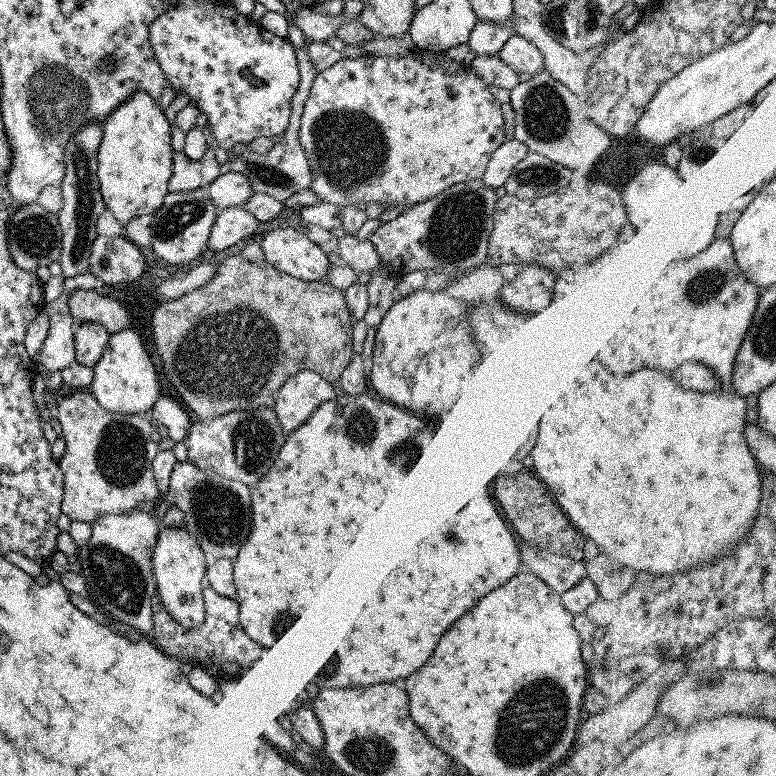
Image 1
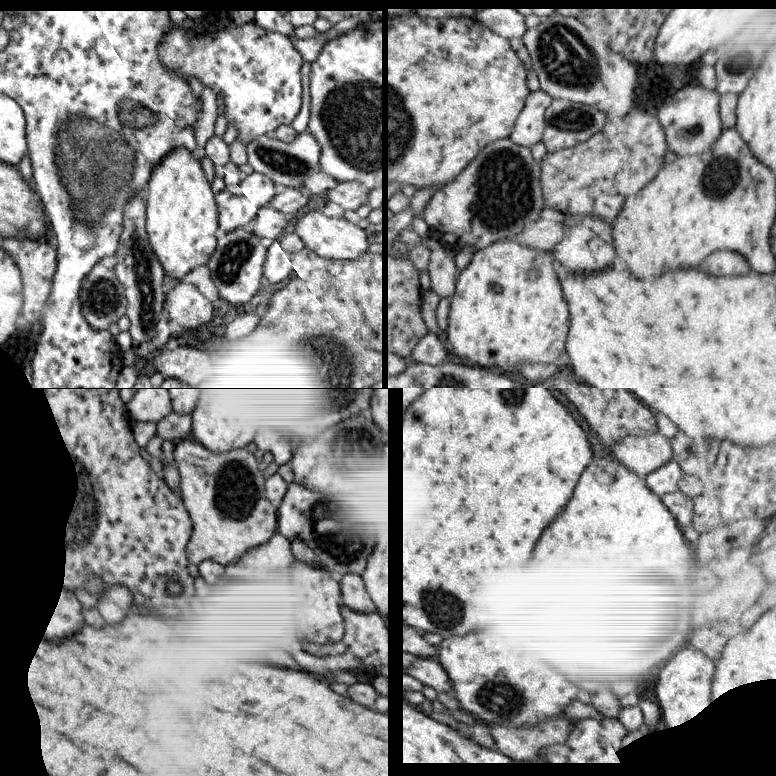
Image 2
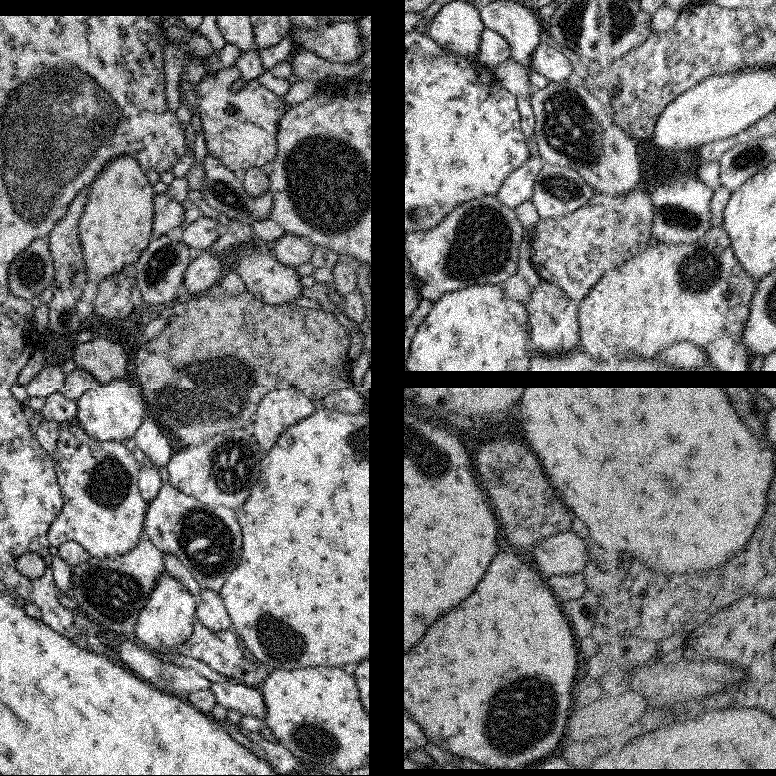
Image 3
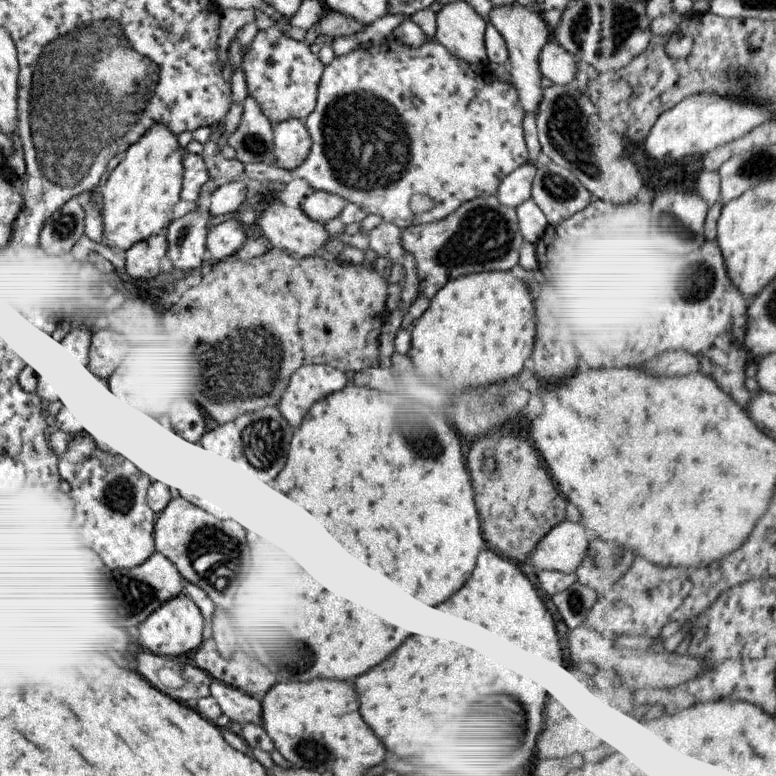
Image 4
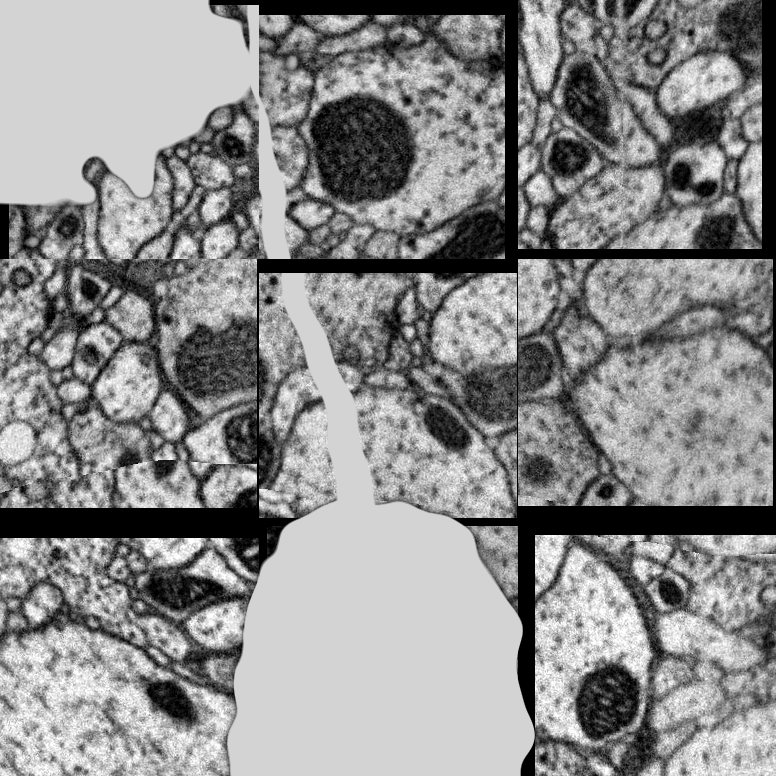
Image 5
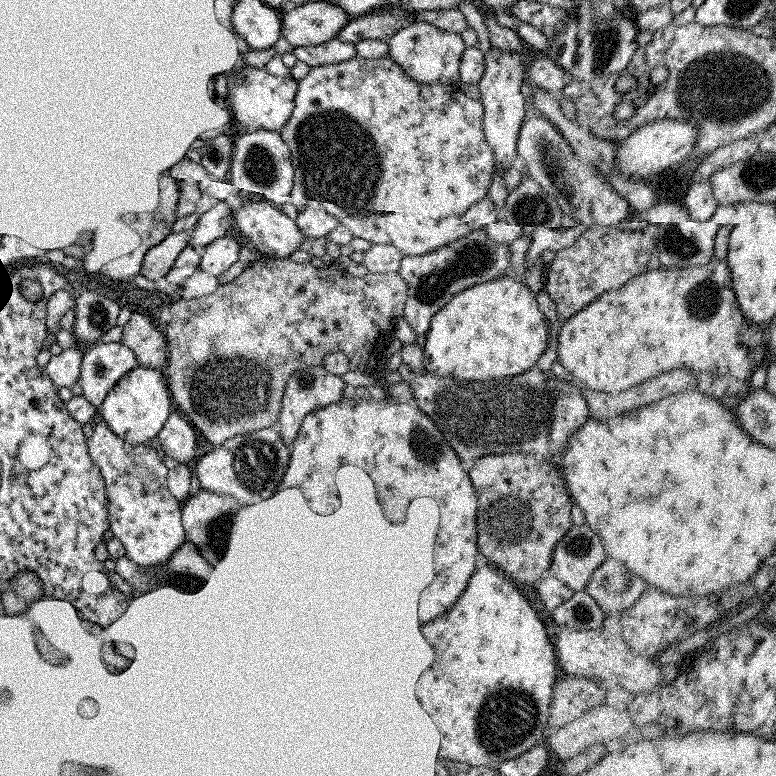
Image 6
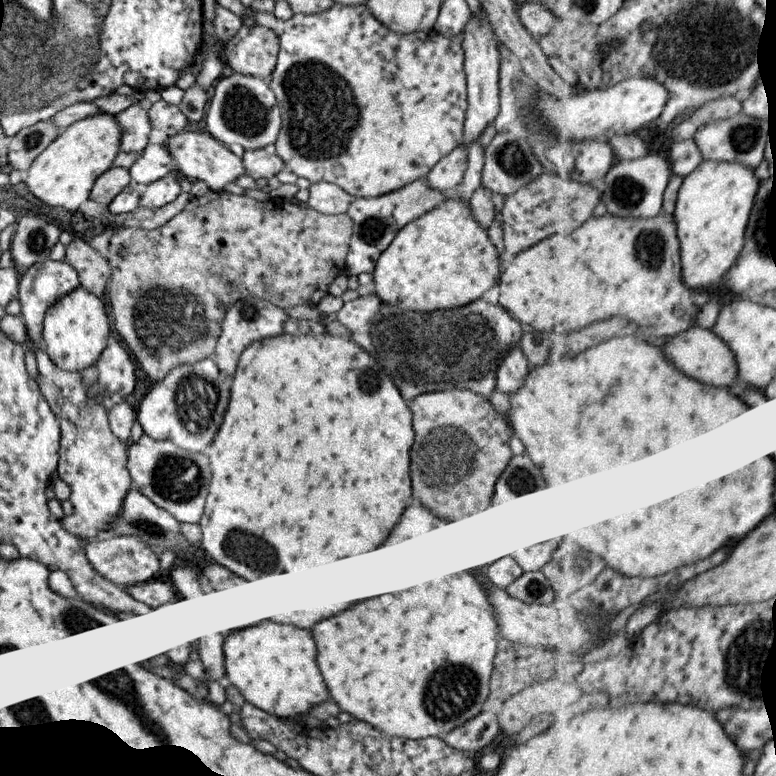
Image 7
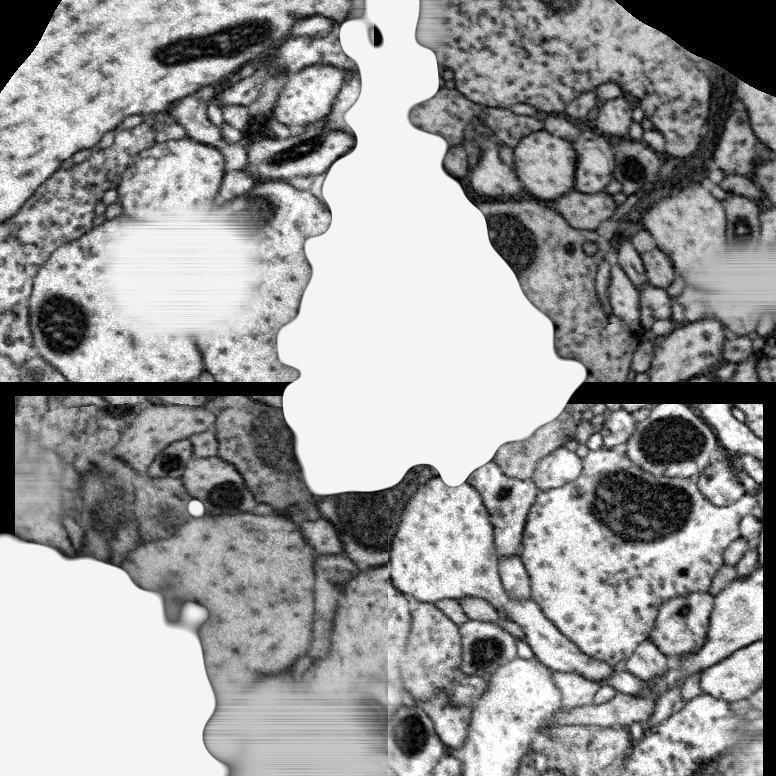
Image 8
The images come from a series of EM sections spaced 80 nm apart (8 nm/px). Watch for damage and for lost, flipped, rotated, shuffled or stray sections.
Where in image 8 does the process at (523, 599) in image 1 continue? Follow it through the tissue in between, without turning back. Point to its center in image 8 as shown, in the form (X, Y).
(107, 311)

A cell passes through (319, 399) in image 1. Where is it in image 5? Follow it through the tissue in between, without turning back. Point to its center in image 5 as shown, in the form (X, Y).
(300, 388)

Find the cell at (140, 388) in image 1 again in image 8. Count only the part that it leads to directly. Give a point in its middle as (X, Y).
(545, 162)

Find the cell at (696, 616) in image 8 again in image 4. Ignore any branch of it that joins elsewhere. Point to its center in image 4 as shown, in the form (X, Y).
(461, 30)

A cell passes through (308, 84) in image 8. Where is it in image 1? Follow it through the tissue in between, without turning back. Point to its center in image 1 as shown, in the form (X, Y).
(178, 569)

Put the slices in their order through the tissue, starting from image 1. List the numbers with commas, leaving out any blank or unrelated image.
1, 2, 3, 4, 5, 6, 7, 8

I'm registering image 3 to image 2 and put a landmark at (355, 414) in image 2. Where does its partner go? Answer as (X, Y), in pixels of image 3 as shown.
(243, 426)

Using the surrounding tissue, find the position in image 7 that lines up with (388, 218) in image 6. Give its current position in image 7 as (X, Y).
(340, 160)

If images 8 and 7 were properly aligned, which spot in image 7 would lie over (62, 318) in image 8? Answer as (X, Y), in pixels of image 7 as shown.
(439, 695)

